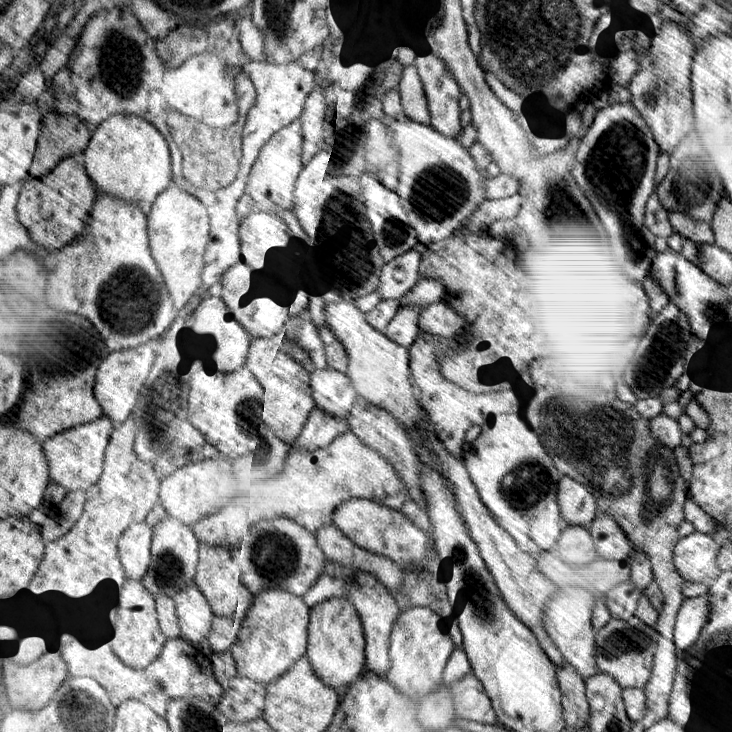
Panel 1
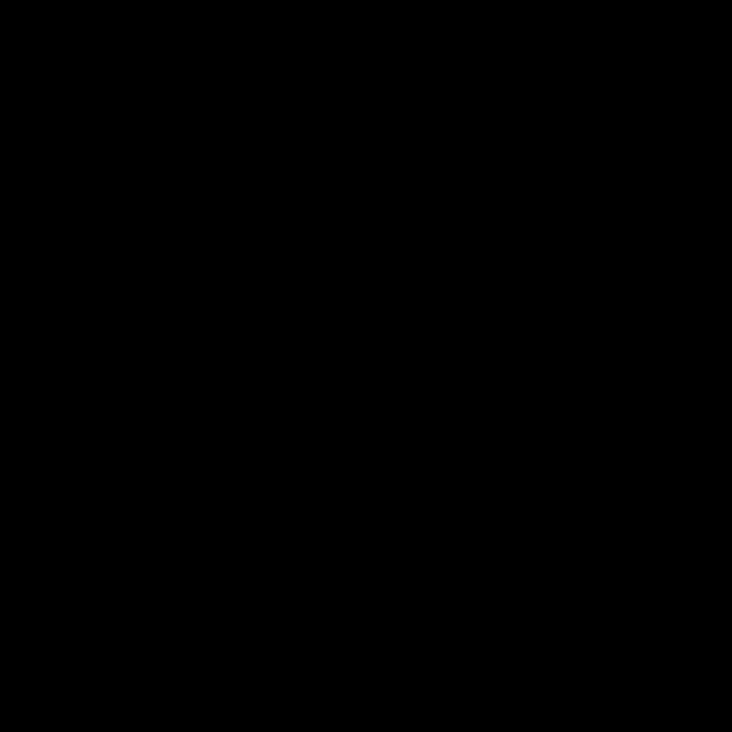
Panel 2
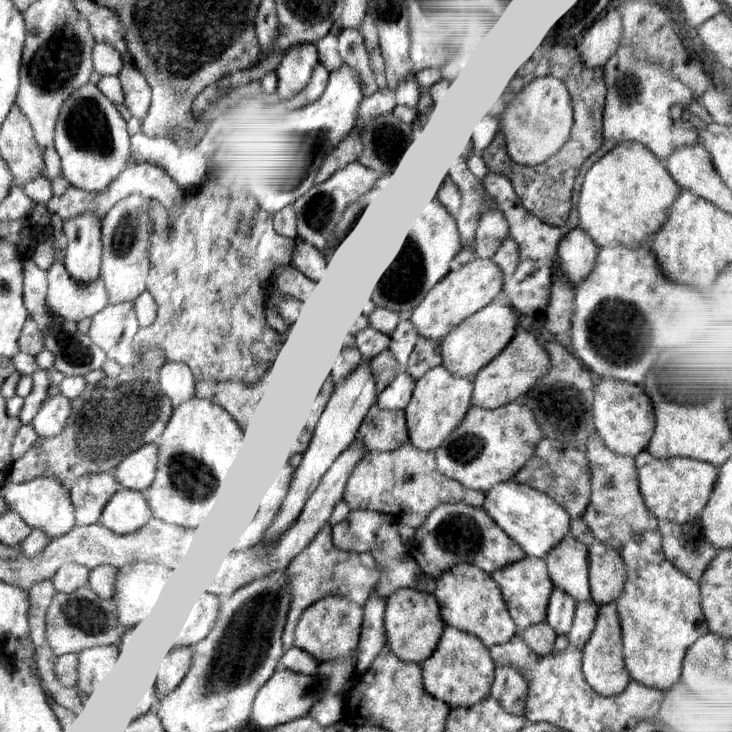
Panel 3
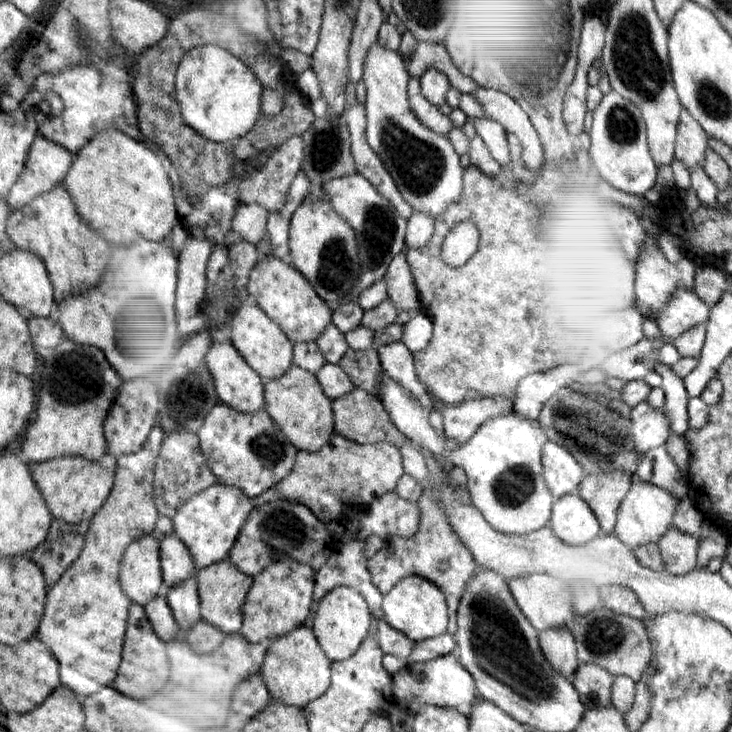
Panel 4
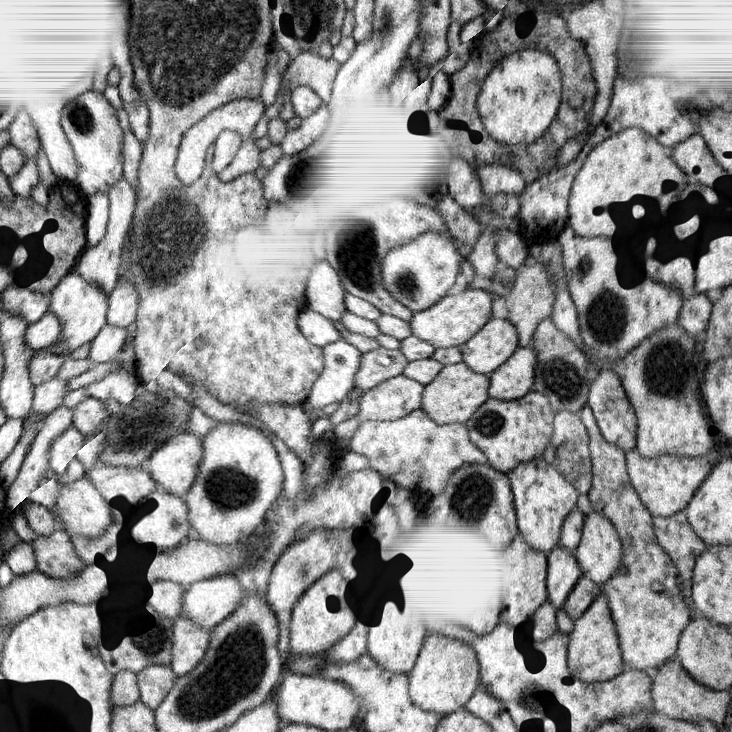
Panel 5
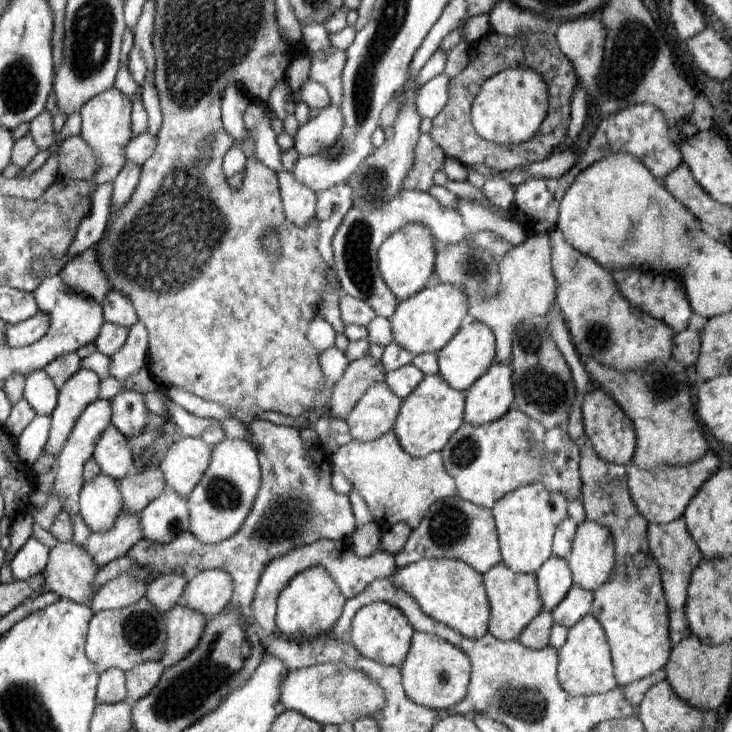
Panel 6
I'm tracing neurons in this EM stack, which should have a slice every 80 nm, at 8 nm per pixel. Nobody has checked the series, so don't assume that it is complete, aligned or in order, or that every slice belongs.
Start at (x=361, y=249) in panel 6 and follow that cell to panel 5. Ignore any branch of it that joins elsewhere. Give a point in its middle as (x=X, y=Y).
(x=353, y=247)

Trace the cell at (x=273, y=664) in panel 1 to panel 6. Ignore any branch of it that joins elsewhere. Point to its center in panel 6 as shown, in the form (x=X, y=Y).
(x=451, y=592)

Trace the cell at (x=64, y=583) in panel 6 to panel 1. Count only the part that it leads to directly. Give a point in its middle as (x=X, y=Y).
(x=694, y=556)

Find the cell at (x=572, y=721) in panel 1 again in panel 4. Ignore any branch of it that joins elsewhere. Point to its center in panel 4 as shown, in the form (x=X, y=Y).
(x=556, y=645)

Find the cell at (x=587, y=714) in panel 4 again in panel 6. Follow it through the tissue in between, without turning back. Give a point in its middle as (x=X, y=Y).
(x=115, y=719)

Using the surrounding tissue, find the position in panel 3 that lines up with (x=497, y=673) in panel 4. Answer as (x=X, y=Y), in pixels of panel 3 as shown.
(x=236, y=686)

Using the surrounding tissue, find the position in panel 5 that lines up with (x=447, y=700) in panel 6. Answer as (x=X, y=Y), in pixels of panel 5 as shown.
(x=454, y=701)

